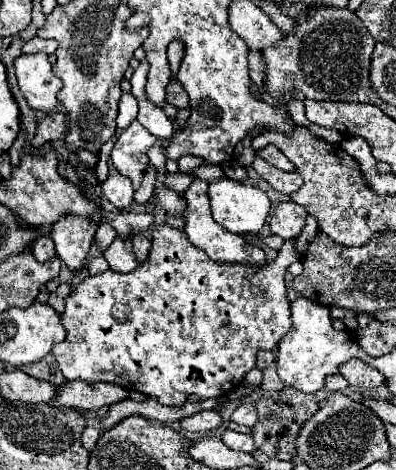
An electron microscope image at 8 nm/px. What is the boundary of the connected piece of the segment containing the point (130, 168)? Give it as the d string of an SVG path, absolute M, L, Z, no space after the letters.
M133 120L125 130L121 130L117 142L113 144L111 162L123 176L131 180L135 190L139 188L143 170L147 168L149 162L145 152L153 144L157 144L157 138L149 134L137 120Z

